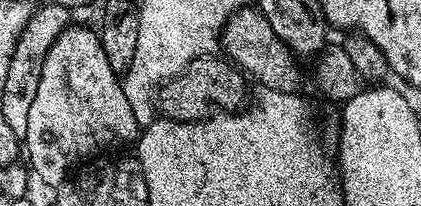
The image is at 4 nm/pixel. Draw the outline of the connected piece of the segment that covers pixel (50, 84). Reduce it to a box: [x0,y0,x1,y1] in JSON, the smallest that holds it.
[22,25,137,189]

